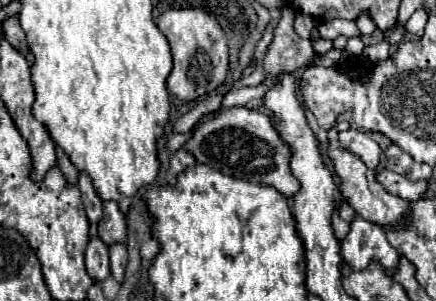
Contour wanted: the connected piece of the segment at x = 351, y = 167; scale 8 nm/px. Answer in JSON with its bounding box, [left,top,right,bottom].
[327,129,409,225]

